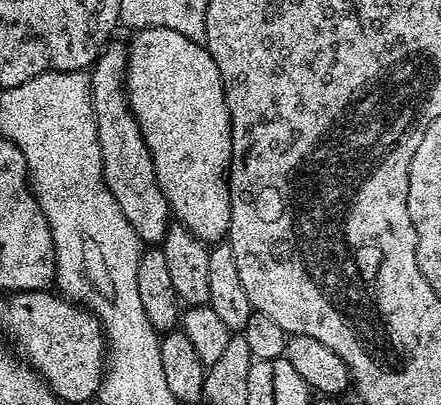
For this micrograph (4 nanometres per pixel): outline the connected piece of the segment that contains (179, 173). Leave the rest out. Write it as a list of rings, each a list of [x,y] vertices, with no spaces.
[[[141,28],[135,33],[128,49],[128,75],[124,77],[124,87],[128,93],[128,104],[132,108],[134,118],[142,130],[142,138],[150,150],[150,158],[154,162],[154,174],[158,178],[158,186],[162,186],[162,194],[166,198],[171,215],[181,224],[185,224],[199,240],[220,242],[228,235],[230,226],[230,190],[228,189],[228,163],[232,161],[232,119],[224,97],[224,83],[218,74],[218,66],[204,44],[190,42],[186,34],[178,34],[178,30],[165,28]]]

